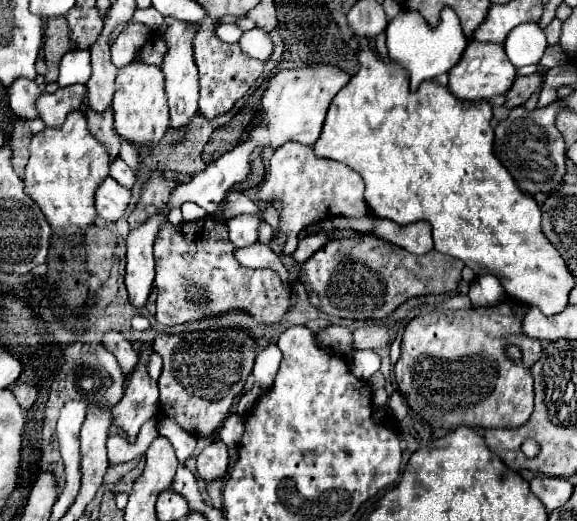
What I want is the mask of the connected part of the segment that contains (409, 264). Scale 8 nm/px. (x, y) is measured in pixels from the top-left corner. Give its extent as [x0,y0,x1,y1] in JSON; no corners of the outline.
[299,234,463,320]

